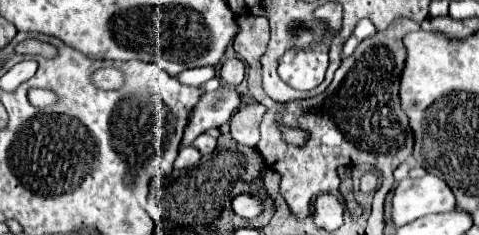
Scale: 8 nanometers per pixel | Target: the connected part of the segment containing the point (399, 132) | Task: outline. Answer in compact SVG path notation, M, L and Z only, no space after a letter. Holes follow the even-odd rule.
M393 21L385 31L377 31L373 37L361 41L355 53L341 61L335 79L323 95L311 97L309 101L289 101L285 105L269 103L257 149L265 163L281 173L281 193L299 219L309 215L309 205L317 195L339 189L339 165L371 163L385 179L393 179L393 171L413 155L415 139L411 137L409 119L399 103L399 83L407 57L403 37L411 31L419 31L415 21ZM277 117L281 117L283 125L307 129L309 143L305 147L283 143L275 127Z

